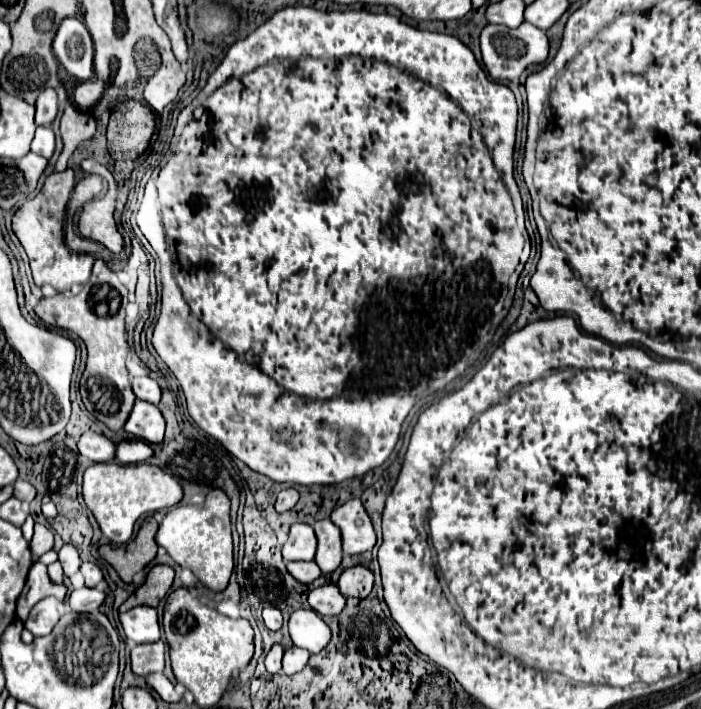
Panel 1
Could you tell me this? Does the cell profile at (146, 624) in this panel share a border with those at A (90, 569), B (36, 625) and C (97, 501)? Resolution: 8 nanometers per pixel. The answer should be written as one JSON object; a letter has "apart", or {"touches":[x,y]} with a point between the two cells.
{"A":"apart","B":"apart","C":"apart"}

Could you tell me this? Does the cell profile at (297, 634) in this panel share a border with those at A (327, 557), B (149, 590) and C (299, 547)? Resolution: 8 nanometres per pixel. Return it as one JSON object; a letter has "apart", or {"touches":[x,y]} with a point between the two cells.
{"A":"apart","B":"apart","C":"apart"}

